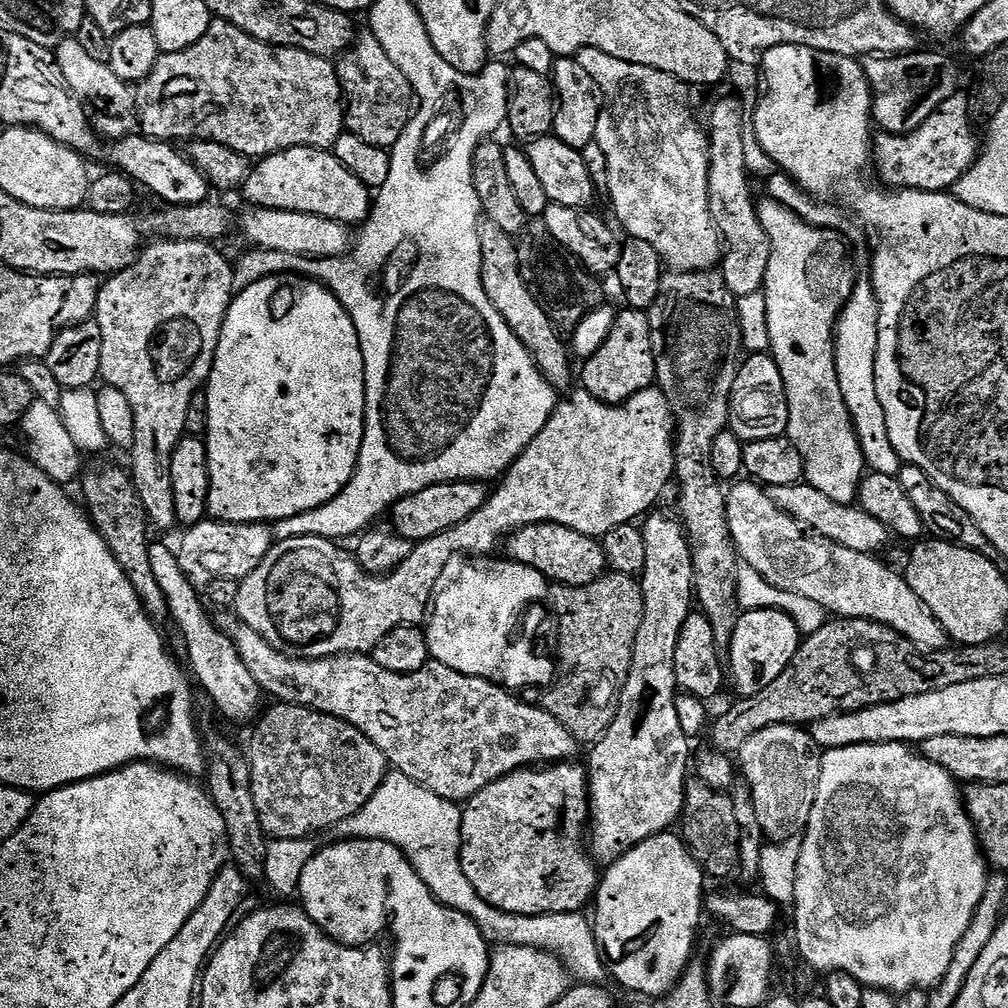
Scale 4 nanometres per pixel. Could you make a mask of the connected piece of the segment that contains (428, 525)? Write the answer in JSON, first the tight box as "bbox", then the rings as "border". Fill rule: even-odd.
{"bbox":[390,480,490,542],"border":[[[451,480],[449,484],[426,486],[426,490],[418,490],[412,496],[402,498],[392,505],[390,517],[391,527],[402,538],[419,542],[429,540],[470,518],[488,501],[490,488],[487,483],[479,480]]]}

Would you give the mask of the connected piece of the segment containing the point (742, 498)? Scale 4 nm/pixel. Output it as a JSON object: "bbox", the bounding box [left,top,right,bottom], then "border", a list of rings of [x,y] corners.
{"bbox":[726,483,949,652],"border":[[[733,483],[733,488],[726,492],[732,543],[743,563],[758,570],[770,586],[790,594],[802,594],[802,598],[818,602],[833,617],[884,624],[929,652],[949,647],[948,631],[925,608],[901,573],[899,576],[894,569],[887,568],[875,555],[846,550],[838,542],[807,531],[794,518],[778,510],[761,485],[740,483]]]}

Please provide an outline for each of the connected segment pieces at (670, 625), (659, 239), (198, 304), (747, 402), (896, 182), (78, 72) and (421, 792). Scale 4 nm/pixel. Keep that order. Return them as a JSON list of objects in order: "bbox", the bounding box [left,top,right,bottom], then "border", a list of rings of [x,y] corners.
[{"bbox":[586,515,694,866],"border":[[[649,515],[642,524],[646,538],[646,566],[639,581],[644,595],[644,613],[642,626],[638,626],[638,638],[634,638],[630,674],[620,695],[618,714],[614,714],[614,722],[610,722],[604,737],[591,745],[589,752],[592,753],[586,763],[590,801],[590,835],[586,844],[593,861],[600,866],[618,862],[622,854],[646,838],[669,831],[683,817],[684,789],[688,787],[690,779],[690,737],[682,734],[676,709],[678,689],[674,674],[674,650],[678,650],[682,622],[686,622],[688,613],[694,608],[692,546],[679,519],[656,515]]]},{"bbox":[590,51,722,272],"border":[[[593,51],[591,56],[593,61],[591,60],[590,71],[599,95],[603,100],[595,141],[606,156],[606,166],[608,167],[606,195],[612,199],[612,208],[616,211],[617,218],[620,219],[621,225],[619,224],[619,227],[621,229],[624,227],[631,239],[650,242],[650,246],[654,246],[654,250],[658,250],[661,261],[673,272],[706,272],[715,269],[722,260],[722,233],[718,227],[718,220],[714,215],[714,209],[708,197],[708,137],[701,121],[699,124],[696,121],[695,114],[692,113],[692,104],[688,101],[689,85],[683,84],[681,80],[666,74],[662,70],[654,70],[641,64],[631,64],[625,60],[614,58],[605,52]]]},{"bbox":[94,240,233,528],"border":[[[207,240],[152,242],[126,270],[114,272],[100,285],[94,319],[102,330],[100,380],[114,390],[122,390],[134,410],[134,446],[130,450],[130,475],[142,498],[149,525],[156,528],[177,527],[174,510],[174,481],[170,479],[170,458],[186,433],[186,414],[190,398],[208,383],[212,363],[224,325],[224,315],[232,304],[233,265]]]},{"bbox":[728,354,788,442],"border":[[[752,354],[741,363],[730,398],[728,428],[743,442],[783,436],[788,431],[786,386],[776,361],[768,354]]]},{"bbox":[874,94,978,192],"border":[[[957,94],[946,98],[942,106],[922,126],[910,134],[893,136],[880,134],[874,140],[874,168],[880,171],[892,190],[913,188],[919,192],[948,192],[955,189],[978,155],[978,140],[972,133],[974,121],[968,110],[968,97]]]},{"bbox":[54,38,138,142],"border":[[[78,38],[63,40],[54,51],[58,70],[62,70],[62,78],[66,78],[72,93],[87,105],[88,119],[97,137],[115,142],[133,135],[138,128],[138,104],[136,108],[136,100],[132,97],[133,89],[126,81],[118,78],[118,74],[114,74],[109,64],[97,62],[83,48]]]},{"bbox":[334,770,606,985],"border":[[[392,770],[385,776],[382,786],[374,790],[374,798],[370,798],[370,802],[366,802],[358,814],[338,822],[334,832],[345,840],[381,840],[393,844],[408,859],[422,882],[426,882],[438,903],[470,918],[489,945],[541,948],[543,952],[555,954],[577,981],[603,985],[606,965],[600,956],[600,947],[596,945],[596,933],[589,917],[587,920],[580,912],[549,916],[510,914],[490,906],[490,902],[479,896],[474,886],[470,886],[470,878],[466,878],[462,872],[460,861],[463,817],[464,813],[457,801],[442,798],[418,782],[406,778],[406,774]]]}]

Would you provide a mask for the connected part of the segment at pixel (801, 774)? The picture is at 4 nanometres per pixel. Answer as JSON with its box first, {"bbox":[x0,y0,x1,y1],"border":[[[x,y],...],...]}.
{"bbox":[738,724,822,844],"border":[[[775,724],[766,730],[758,730],[742,746],[738,754],[738,768],[742,779],[747,782],[754,802],[754,811],[758,813],[758,826],[762,826],[765,841],[777,844],[786,842],[786,838],[800,836],[810,822],[810,810],[814,810],[814,798],[820,781],[820,757],[822,750],[814,742],[811,731],[795,724]]]}

